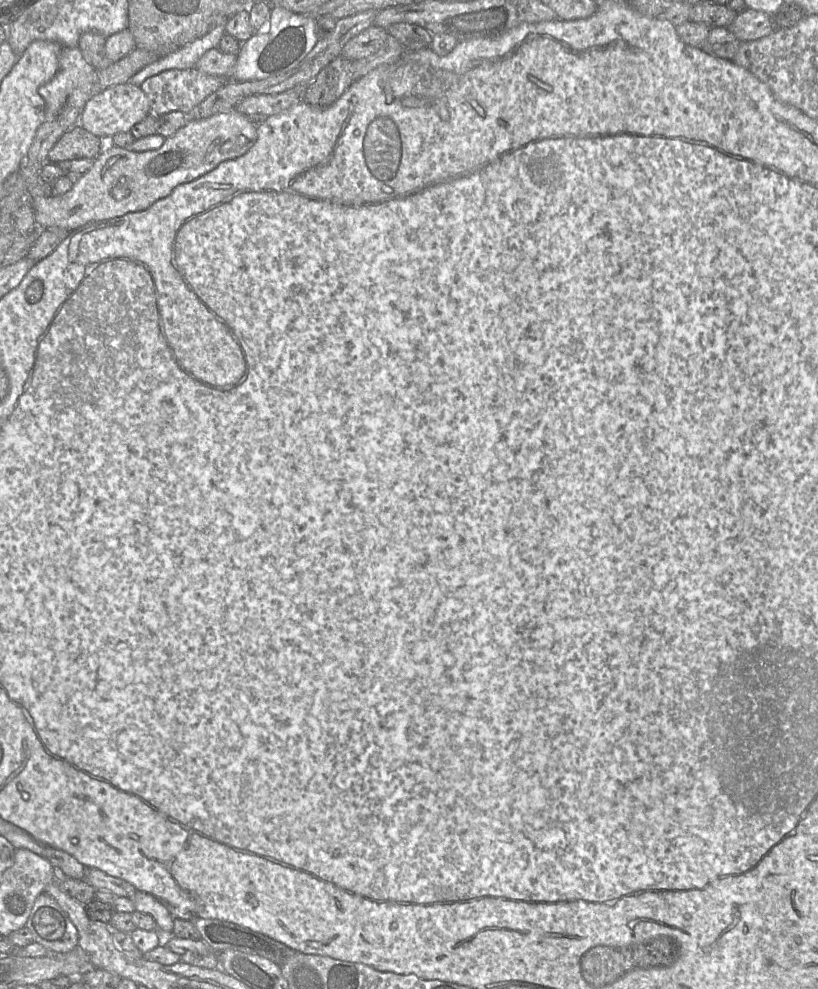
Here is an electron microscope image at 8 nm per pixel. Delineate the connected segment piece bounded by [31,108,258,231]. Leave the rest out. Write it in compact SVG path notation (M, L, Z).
M232 108L205 119L190 119L188 116L188 123L166 138L163 145L156 150L134 152L105 143L104 149L94 158L92 167L74 179L74 184L68 192L60 196L33 197L31 206L35 224L44 228L59 227L74 231L91 222L119 218L129 212L145 210L170 195L178 185L199 178L221 162L244 155L257 138L257 125Z

